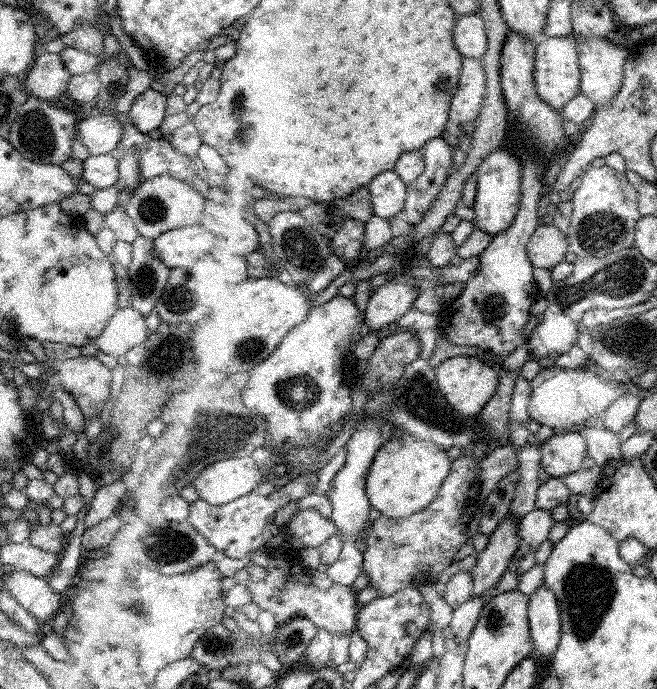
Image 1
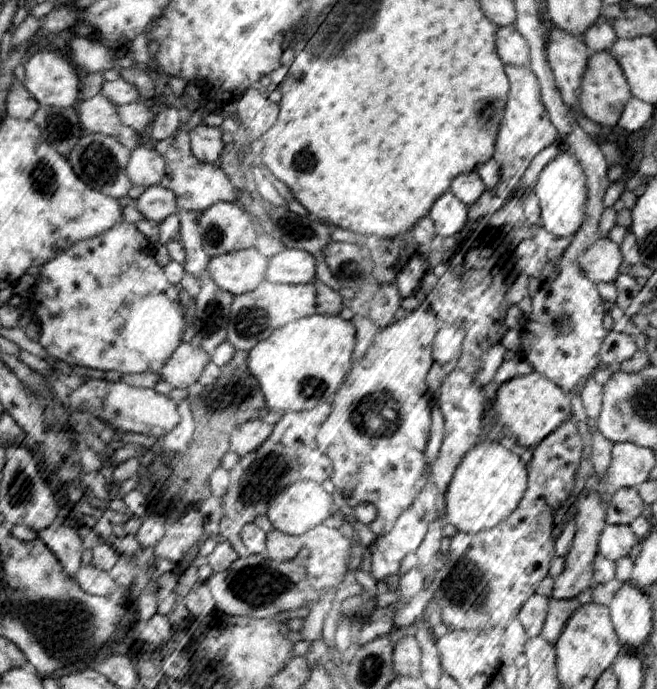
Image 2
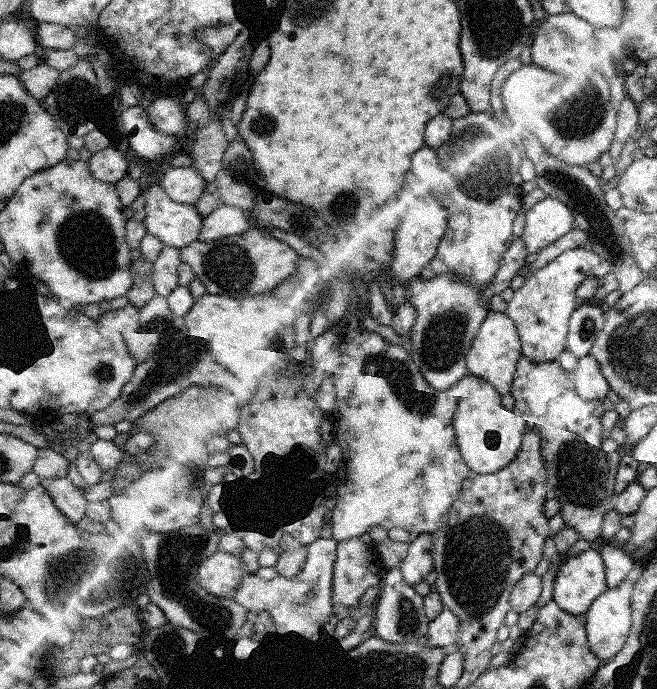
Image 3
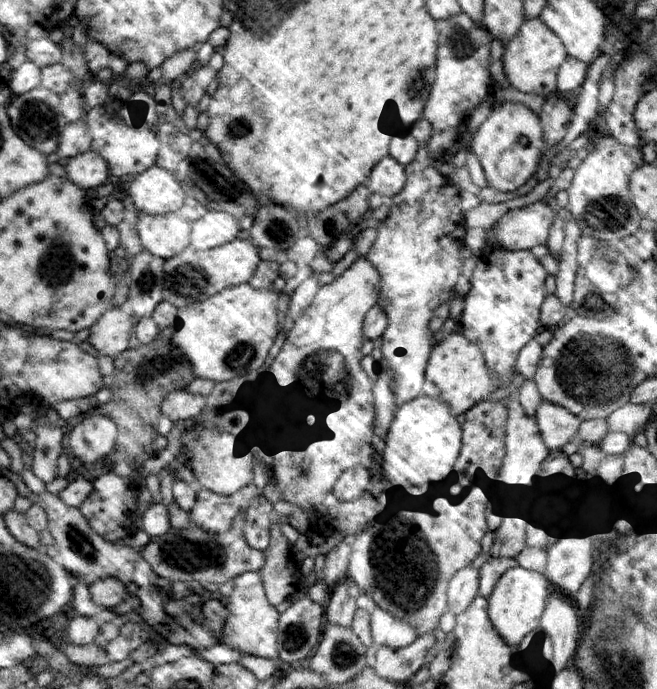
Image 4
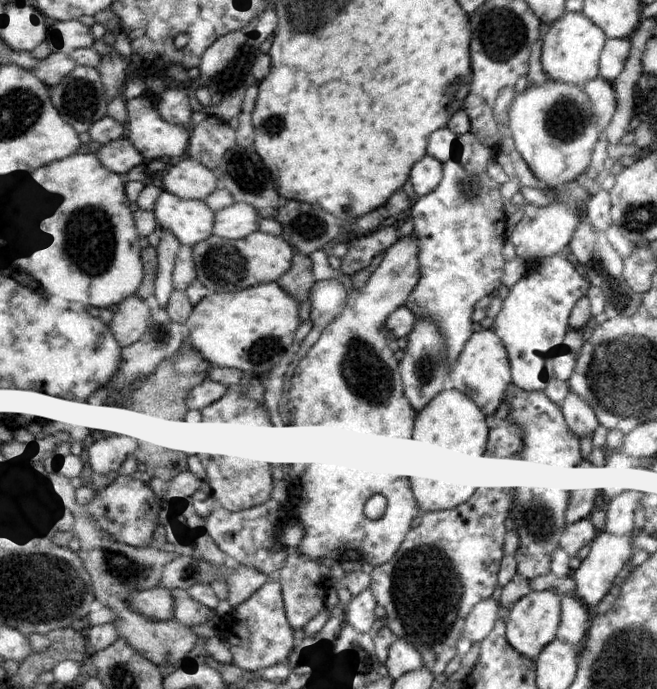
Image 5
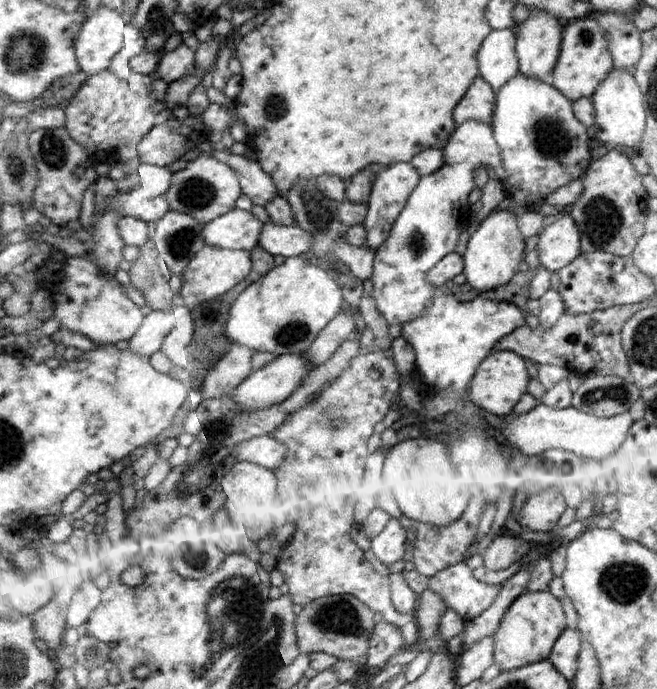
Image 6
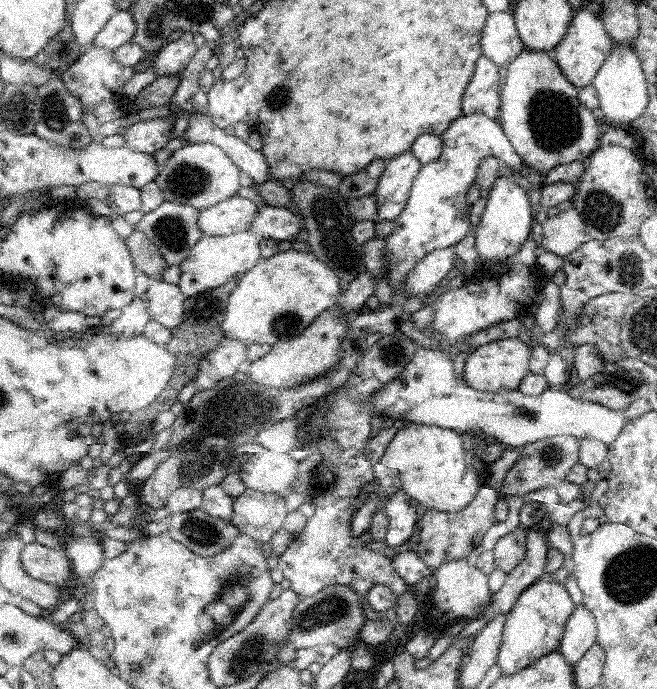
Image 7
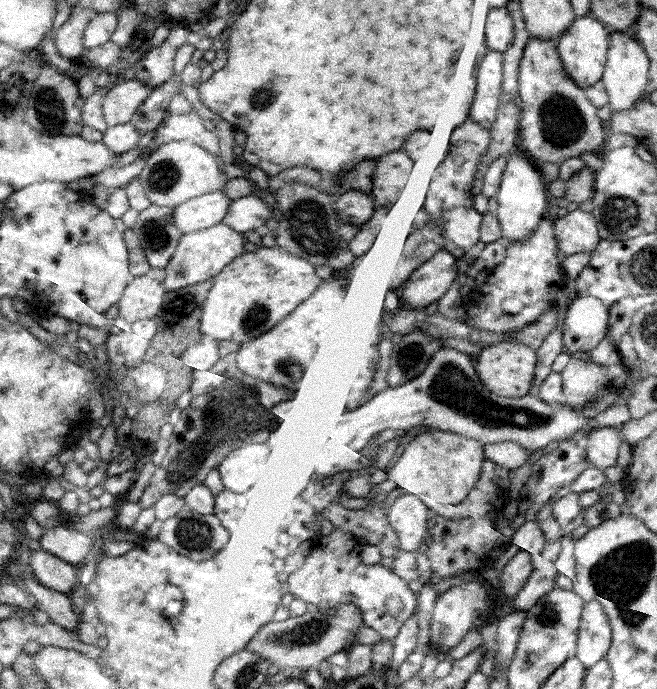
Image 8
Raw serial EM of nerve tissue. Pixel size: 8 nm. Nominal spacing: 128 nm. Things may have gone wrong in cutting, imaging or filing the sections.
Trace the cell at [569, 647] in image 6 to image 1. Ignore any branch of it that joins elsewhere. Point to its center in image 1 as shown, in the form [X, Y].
[545, 613]

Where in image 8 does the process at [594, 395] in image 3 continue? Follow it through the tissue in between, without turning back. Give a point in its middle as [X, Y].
[602, 447]

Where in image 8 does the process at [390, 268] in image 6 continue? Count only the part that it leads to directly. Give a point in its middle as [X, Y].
[449, 199]

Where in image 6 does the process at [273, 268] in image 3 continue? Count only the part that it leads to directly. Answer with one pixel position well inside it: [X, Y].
[211, 272]

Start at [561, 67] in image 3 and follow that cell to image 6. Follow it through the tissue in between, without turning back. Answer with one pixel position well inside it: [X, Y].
[586, 59]

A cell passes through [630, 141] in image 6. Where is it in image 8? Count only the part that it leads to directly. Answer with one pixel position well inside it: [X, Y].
[626, 77]

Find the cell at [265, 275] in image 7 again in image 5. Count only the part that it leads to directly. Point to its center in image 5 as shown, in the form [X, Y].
[251, 329]

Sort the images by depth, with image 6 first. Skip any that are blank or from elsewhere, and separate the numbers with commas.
6, 7, 8, 1, 2, 4, 5, 3

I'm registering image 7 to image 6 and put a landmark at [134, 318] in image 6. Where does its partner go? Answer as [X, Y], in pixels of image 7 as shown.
[130, 280]

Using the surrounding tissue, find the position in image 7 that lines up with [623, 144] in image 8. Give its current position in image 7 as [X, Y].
[617, 145]

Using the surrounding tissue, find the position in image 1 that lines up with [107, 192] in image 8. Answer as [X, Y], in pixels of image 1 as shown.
[92, 219]

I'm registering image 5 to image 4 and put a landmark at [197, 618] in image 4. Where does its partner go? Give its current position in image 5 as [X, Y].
[213, 628]

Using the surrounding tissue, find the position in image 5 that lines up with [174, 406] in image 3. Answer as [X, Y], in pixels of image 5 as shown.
[147, 402]

